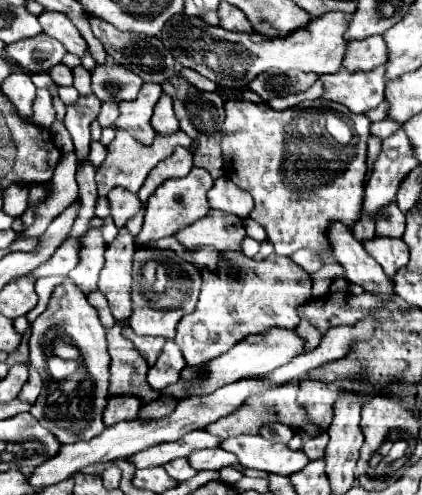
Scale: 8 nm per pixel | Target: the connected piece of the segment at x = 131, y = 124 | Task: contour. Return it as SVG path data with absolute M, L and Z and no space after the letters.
M144 84L138 98L132 102L120 102L120 116L114 124L114 128L122 128L126 132L130 132L140 144L148 144L152 146L156 132L150 126L150 118L152 118L152 110L156 106L156 102L162 96L162 86L160 84Z

